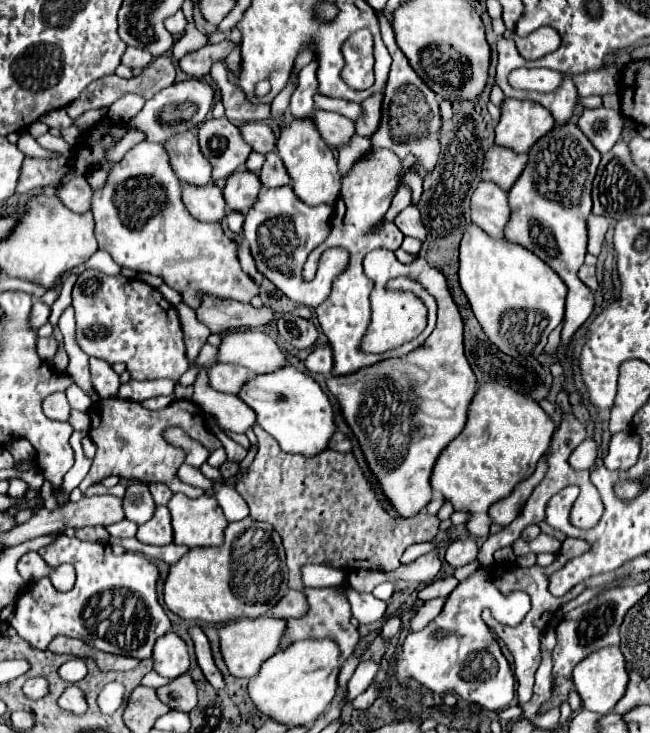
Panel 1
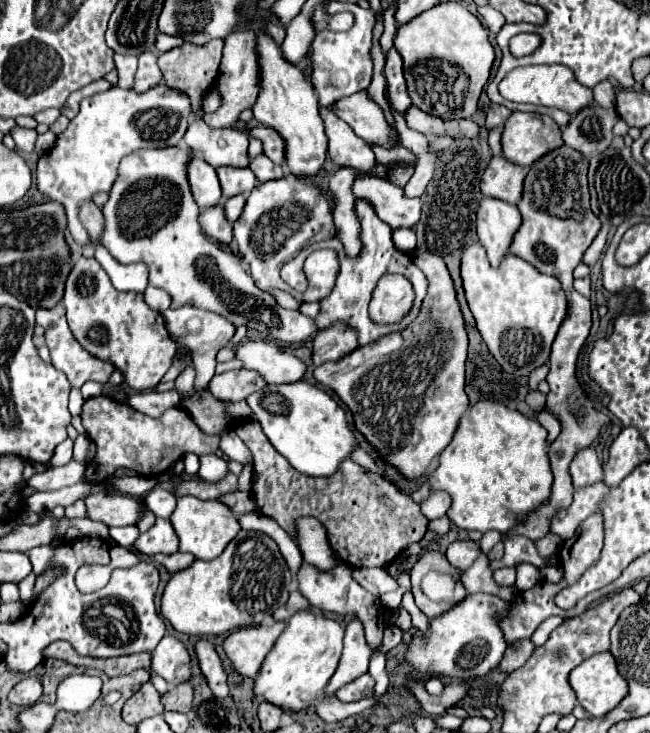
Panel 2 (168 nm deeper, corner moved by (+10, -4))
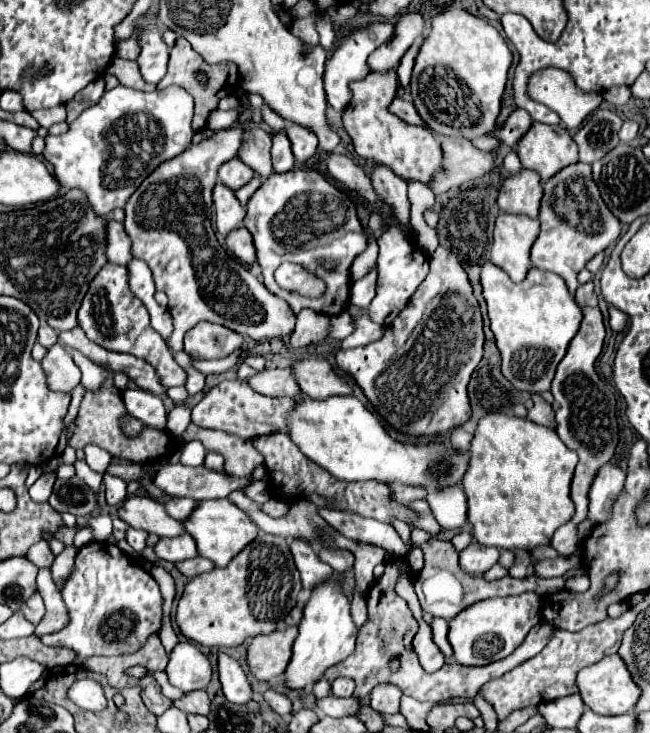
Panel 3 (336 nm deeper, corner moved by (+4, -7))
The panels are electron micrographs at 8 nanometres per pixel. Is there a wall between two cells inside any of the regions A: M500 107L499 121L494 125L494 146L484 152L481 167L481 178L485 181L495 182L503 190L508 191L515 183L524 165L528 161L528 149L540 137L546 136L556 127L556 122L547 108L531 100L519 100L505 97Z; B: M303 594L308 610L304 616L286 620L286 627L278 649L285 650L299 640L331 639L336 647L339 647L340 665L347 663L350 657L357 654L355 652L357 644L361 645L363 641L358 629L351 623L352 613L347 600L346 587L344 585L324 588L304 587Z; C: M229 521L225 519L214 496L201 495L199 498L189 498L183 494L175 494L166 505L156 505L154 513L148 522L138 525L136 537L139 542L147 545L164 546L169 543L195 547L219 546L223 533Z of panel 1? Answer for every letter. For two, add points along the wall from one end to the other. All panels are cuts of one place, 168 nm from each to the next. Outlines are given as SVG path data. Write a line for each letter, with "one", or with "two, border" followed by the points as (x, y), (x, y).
A: two, border (494, 144), (497, 143), (504, 147), (510, 147), (517, 152), (527, 153)
B: one
C: two, border (166, 504), (170, 515), (173, 542)

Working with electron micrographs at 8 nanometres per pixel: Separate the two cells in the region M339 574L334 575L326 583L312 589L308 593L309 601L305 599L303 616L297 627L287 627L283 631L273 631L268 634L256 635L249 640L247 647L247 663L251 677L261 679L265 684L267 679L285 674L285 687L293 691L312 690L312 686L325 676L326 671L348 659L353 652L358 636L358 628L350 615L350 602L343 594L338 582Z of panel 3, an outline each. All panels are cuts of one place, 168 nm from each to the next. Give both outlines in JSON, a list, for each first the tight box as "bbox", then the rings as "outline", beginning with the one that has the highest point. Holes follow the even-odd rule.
[{"bbox":[285,572,358,691],"outline":[[[334,572],[334,575],[326,583],[321,586],[312,589],[312,592],[308,593],[308,597],[311,597],[309,601],[305,599],[305,607],[303,609],[303,616],[299,625],[299,635],[295,638],[292,646],[291,660],[289,661],[285,669],[285,687],[292,689],[293,691],[312,690],[312,686],[325,676],[326,671],[339,665],[343,660],[348,659],[351,652],[353,652],[356,644],[356,637],[358,636],[358,628],[352,621],[350,615],[350,602],[343,594],[342,586],[338,582],[339,574]]]},{"bbox":[247,627,297,684],"outline":[[[287,627],[283,631],[273,631],[251,638],[247,647],[247,663],[249,664],[251,677],[255,676],[257,679],[261,679],[262,684],[265,684],[267,679],[283,675],[283,671],[291,660],[292,646],[296,637],[297,627]]]}]

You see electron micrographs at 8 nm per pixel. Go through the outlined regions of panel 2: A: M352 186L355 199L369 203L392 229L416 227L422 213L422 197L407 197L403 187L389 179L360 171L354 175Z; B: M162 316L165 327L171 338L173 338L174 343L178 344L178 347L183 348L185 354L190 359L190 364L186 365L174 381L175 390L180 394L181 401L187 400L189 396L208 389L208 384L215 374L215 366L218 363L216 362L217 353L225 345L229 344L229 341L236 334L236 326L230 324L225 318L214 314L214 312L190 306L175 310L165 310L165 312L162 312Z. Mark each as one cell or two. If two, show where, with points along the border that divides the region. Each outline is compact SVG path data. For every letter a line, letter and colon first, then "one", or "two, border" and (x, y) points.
A: one
B: two, border (191, 362), (196, 372), (193, 379), (193, 387), (196, 392)

